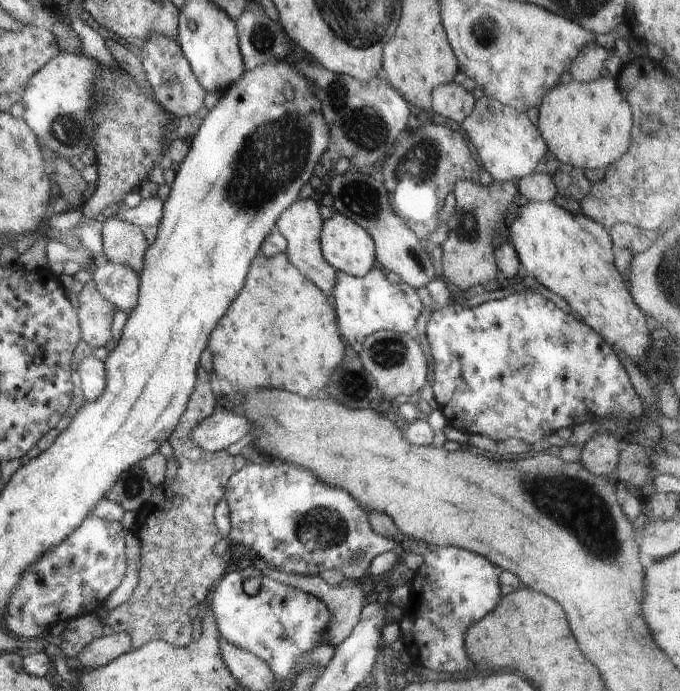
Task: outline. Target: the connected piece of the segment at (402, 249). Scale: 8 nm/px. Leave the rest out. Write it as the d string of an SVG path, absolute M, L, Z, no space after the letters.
M351 168L343 174L332 174L331 188L332 198L334 198L332 209L351 218L368 232L375 244L375 256L386 270L398 274L401 282L409 284L416 290L425 287L437 277L438 264L422 248L413 230L400 220L397 214L394 214L390 206L390 196L382 182L376 182L372 176Z

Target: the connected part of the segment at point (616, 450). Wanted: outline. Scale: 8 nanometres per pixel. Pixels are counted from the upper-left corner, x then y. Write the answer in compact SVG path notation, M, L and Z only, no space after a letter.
M596 433L584 444L580 462L592 474L606 477L617 467L622 445L612 434Z

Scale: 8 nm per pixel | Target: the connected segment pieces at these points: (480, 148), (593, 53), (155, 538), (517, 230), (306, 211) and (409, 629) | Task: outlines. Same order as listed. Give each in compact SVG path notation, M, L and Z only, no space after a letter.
M486 95L475 101L472 112L461 125L470 142L474 144L480 162L494 181L512 181L516 184L521 178L542 169L545 157L549 154L538 127L525 113L520 113Z
M588 42L580 49L580 54L573 59L569 71L576 81L596 80L602 74L602 68L605 67L606 59L610 55L598 42Z
M202 365L198 368L195 389L192 391L187 409L180 422L170 433L168 442L173 448L173 455L177 458L176 476L172 482L164 481L160 486L153 487L150 498L137 510L134 532L141 542L141 567L139 568L139 581L128 599L120 606L109 610L104 626L109 625L114 633L125 632L131 636L133 648L137 649L151 640L163 640L172 646L185 647L191 643L192 620L188 611L192 606L199 606L206 600L206 594L214 582L218 582L229 565L227 555L216 555L212 547L222 540L219 528L214 522L215 506L227 492L228 479L246 466L246 459L239 455L231 455L227 451L209 453L193 443L192 429L218 407L215 394L210 386L210 377Z
M554 200L521 202L520 212L508 229L508 240L515 248L520 264L528 272L532 272L530 276L534 276L534 280L538 280L542 284L546 293L564 306L572 306L569 311L578 318L582 316L582 321L592 327L604 340L607 340L610 346L614 344L616 348L630 356L637 365L644 360L643 358L649 354L649 349L657 344L651 342L645 314L634 302L628 288L624 285L625 281L620 275L621 272L612 262L614 260L612 258L613 246L609 231L585 214L572 214Z
M312 197L309 199L296 199L276 221L276 227L280 234L287 240L287 257L289 261L316 286L331 297L336 279L337 270L326 262L321 249L321 232L323 220L320 216L321 204L317 203Z
M440 546L424 556L423 564L409 583L409 599L398 622L405 651L414 664L448 674L464 672L472 666L464 652L465 634L471 624L498 604L500 572L486 558L454 546Z

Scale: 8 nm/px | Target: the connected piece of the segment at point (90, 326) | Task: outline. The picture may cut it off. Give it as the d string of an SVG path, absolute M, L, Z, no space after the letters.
M93 280L83 284L78 298L80 307L77 309L77 315L81 340L93 349L105 346L112 337L110 328L116 312L115 306L98 292Z

